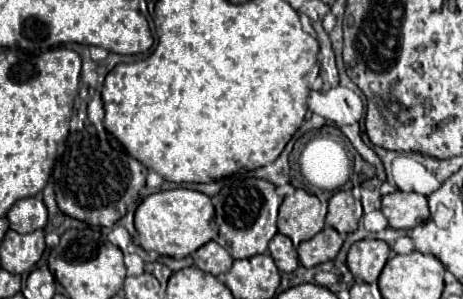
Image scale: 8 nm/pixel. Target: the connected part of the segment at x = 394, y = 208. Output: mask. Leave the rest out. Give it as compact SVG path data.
M395 191L381 199L381 211L393 229L413 229L429 219L427 197L419 193Z

